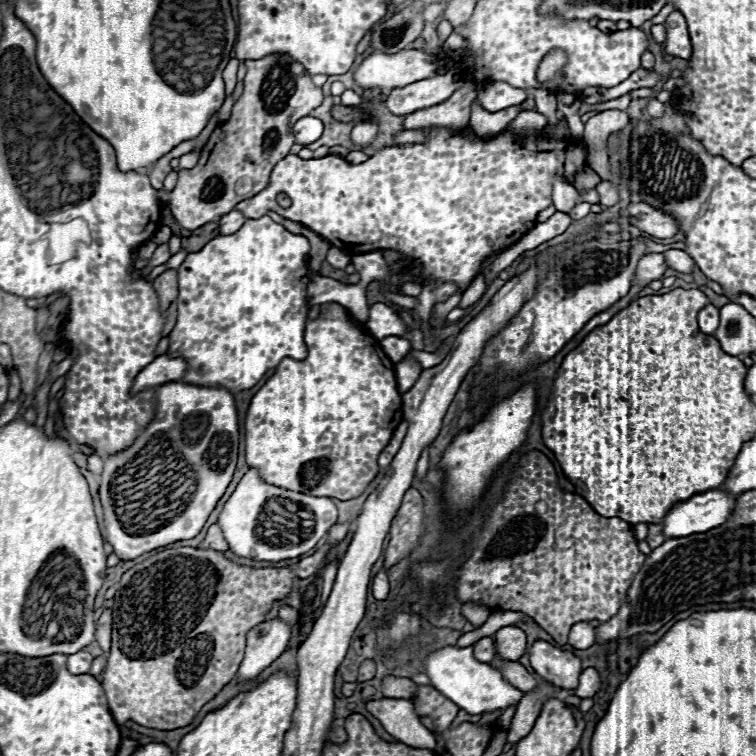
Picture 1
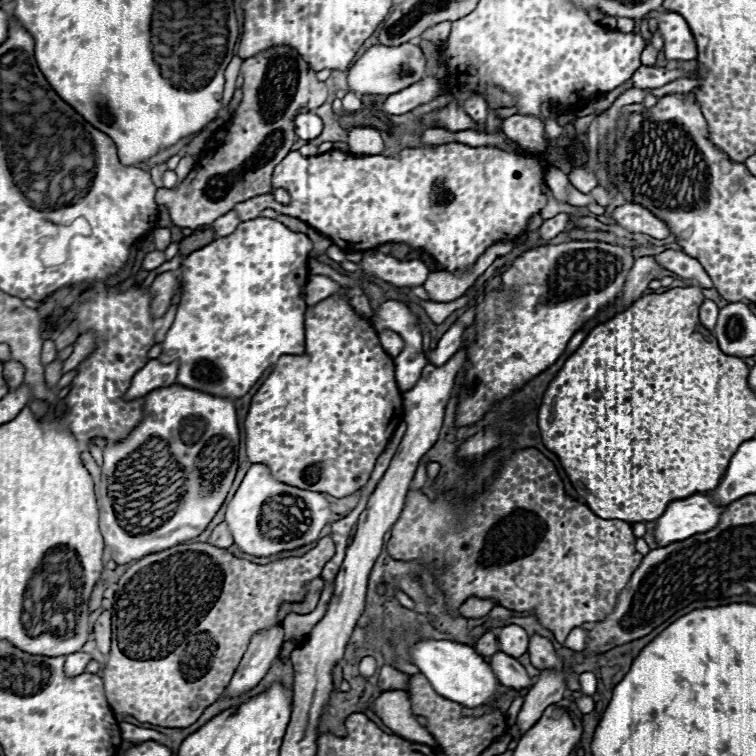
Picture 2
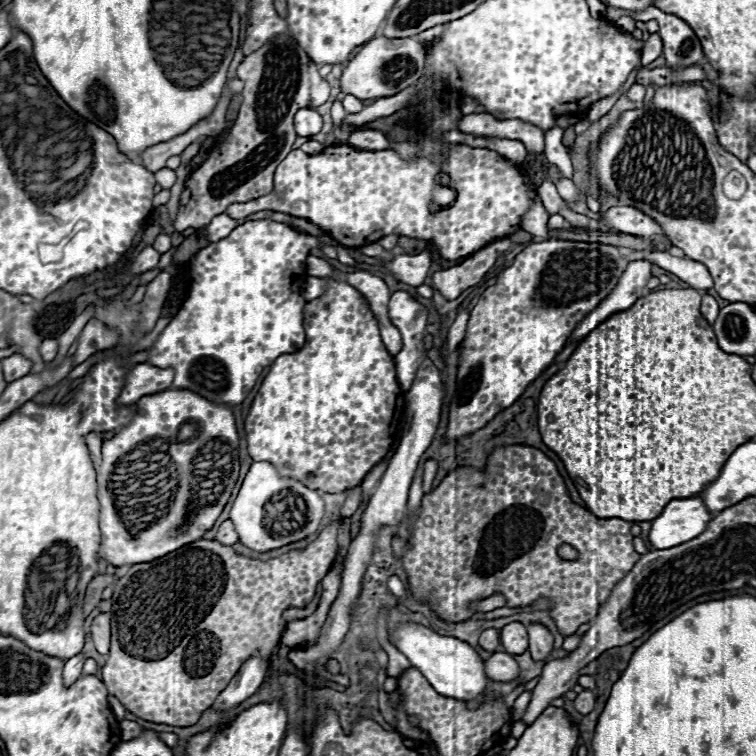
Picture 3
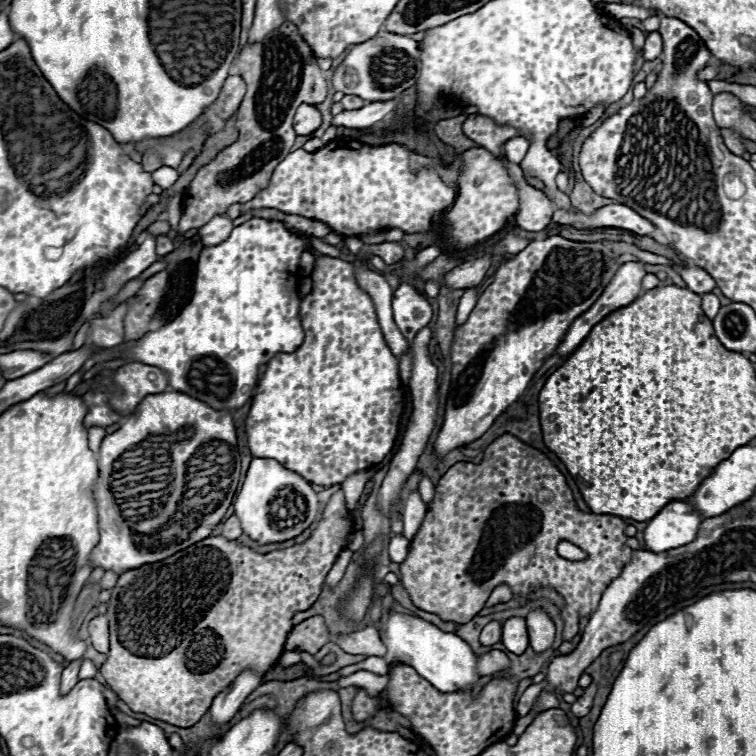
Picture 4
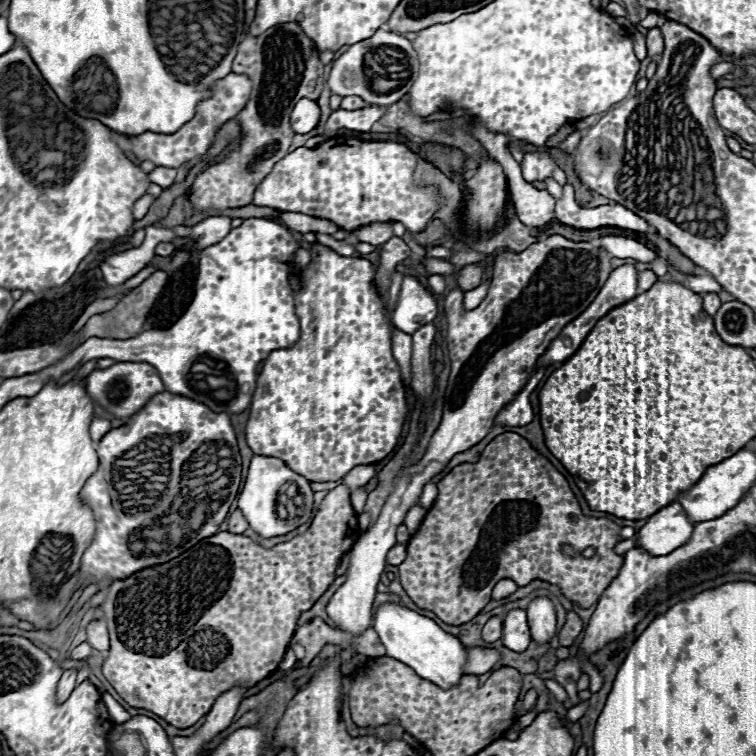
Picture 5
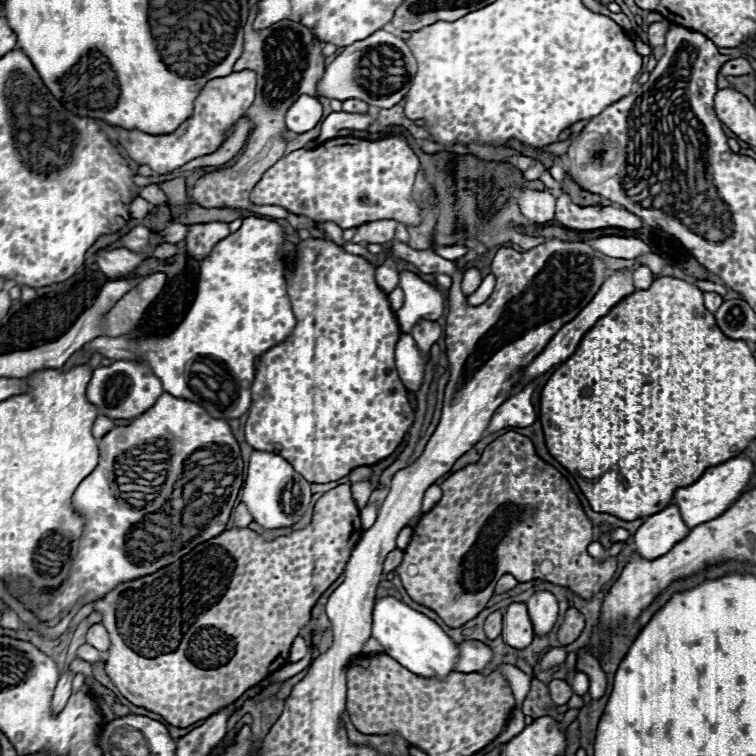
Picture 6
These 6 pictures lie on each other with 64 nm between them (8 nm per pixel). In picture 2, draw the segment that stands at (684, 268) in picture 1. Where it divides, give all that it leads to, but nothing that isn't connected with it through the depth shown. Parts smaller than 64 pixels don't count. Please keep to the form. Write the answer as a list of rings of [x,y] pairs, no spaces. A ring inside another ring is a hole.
[[[664,250],[662,254],[656,256],[656,260],[670,272],[678,274],[680,278],[690,278],[696,280],[700,284],[700,288],[714,288],[710,276],[704,272],[704,268],[700,266],[698,260],[690,258],[684,252],[674,252],[674,250]]]

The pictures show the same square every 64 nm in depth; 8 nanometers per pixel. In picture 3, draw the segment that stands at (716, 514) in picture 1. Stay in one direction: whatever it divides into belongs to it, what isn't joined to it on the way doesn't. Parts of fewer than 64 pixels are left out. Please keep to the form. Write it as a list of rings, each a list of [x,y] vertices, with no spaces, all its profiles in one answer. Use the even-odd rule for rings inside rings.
[[[698,496],[672,500],[666,504],[662,514],[652,520],[650,542],[656,550],[678,546],[702,534],[712,518],[714,514]]]

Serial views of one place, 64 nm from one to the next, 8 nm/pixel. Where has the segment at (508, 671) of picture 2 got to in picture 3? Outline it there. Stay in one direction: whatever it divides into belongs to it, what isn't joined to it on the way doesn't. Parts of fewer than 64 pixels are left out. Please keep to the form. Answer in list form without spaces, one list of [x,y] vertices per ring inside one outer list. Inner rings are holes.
[[[494,652],[484,662],[484,666],[486,666],[486,674],[496,682],[514,682],[514,680],[518,680],[520,684],[524,682],[524,678],[520,676],[518,662],[506,652]]]

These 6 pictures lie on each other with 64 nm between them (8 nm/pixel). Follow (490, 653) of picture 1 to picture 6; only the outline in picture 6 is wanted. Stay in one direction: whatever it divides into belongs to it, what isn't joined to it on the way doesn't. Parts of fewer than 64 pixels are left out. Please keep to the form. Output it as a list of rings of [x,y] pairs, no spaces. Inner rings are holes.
[[[494,612],[486,618],[486,624],[484,624],[484,632],[490,640],[498,638],[500,632],[502,632],[502,612]]]

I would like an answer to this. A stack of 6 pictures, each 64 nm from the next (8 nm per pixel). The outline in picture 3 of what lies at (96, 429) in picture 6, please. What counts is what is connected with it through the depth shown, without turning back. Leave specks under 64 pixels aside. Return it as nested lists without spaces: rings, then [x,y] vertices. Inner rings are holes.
[[[92,432],[86,436],[86,446],[94,458],[100,458],[100,446],[102,446],[102,434]]]

